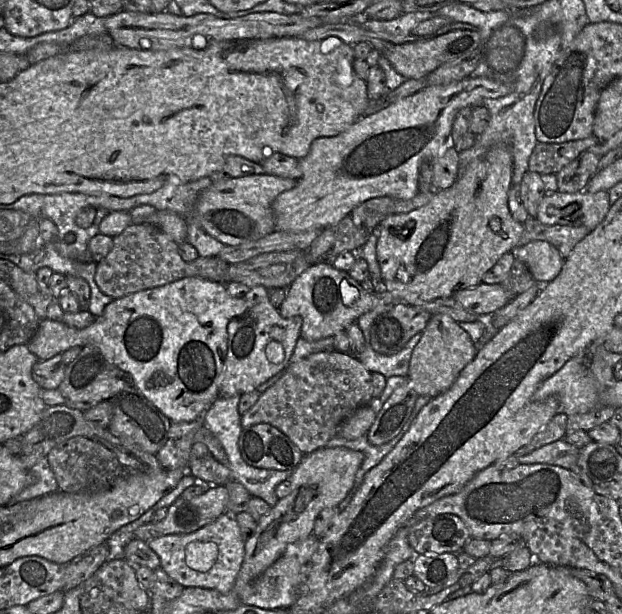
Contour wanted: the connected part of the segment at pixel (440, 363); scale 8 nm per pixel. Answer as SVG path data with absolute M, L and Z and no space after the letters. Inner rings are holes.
M446 313L433 314L415 346L407 374L409 386L421 396L436 397L447 391L462 369L473 360L477 346L470 335Z

